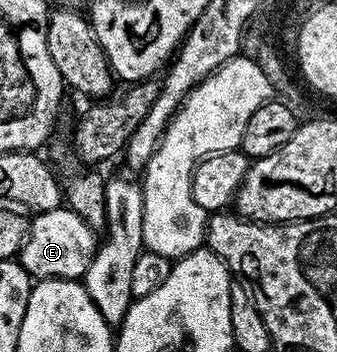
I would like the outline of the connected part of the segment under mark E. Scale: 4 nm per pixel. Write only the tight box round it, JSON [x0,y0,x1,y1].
[18,205,98,280]

